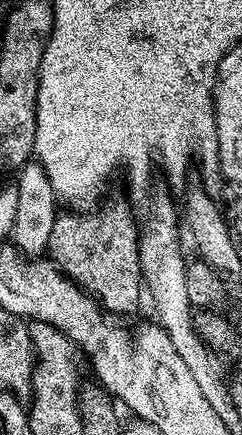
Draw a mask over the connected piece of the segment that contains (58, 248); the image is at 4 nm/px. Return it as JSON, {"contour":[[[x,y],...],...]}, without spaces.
{"contour":[[[107,200],[96,210],[62,211],[55,218],[55,226],[51,226],[47,256],[69,279],[96,298],[106,313],[133,312],[143,298],[137,249],[139,228],[133,225],[133,212],[127,201]]]}

